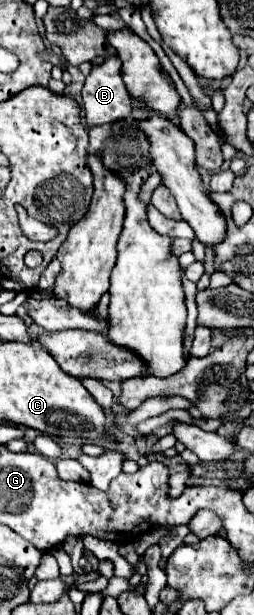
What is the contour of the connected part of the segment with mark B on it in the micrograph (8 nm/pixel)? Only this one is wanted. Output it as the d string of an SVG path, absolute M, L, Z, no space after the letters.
M109 57L103 65L93 67L85 79L81 97L87 127L127 119L131 115L133 99L121 79L121 61Z

